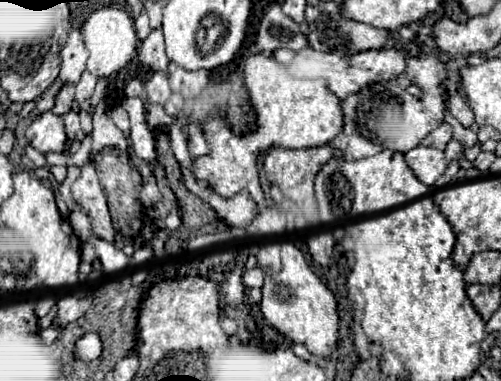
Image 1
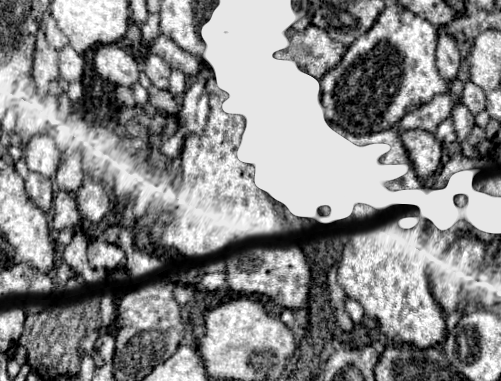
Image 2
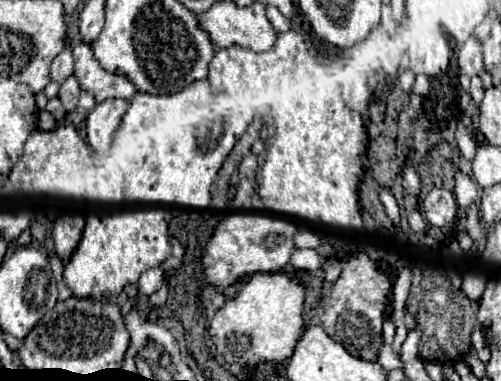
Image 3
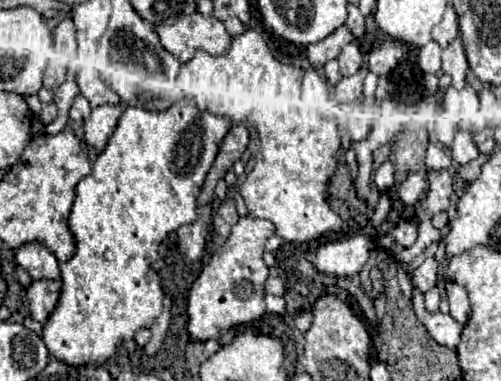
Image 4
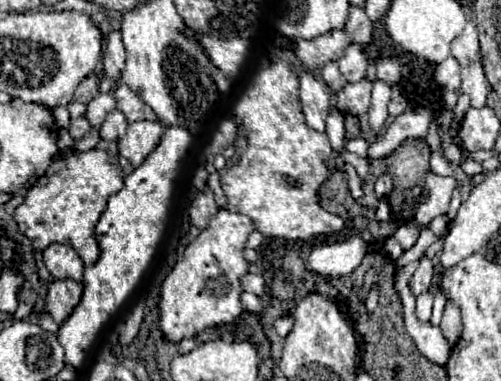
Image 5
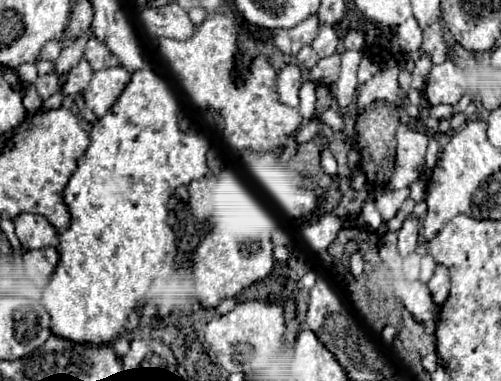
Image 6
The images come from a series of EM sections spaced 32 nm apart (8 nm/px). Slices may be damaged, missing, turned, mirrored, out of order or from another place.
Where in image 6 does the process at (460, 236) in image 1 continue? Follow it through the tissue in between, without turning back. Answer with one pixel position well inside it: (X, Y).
(30, 175)

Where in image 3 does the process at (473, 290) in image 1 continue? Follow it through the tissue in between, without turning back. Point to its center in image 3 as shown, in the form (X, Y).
(67, 233)

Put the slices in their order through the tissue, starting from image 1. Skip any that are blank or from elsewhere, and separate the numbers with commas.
1, 6, 5, 4, 2, 3

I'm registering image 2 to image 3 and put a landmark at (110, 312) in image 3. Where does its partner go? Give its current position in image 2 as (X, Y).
(391, 349)

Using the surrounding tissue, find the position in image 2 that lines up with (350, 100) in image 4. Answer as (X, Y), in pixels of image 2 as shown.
(162, 111)

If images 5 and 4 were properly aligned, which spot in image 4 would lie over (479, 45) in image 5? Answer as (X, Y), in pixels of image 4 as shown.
(458, 29)

